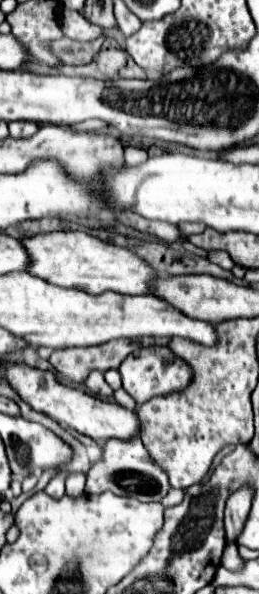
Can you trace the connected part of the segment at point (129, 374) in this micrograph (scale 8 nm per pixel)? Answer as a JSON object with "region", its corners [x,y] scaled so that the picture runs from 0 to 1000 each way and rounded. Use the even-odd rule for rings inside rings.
{"region":[[[541,584],[471,608],[456,621],[471,631],[471,652],[517,668],[533,682],[579,675],[602,665],[687,662],[749,638],[734,614],[718,614],[718,608],[695,608],[695,601],[664,601],[656,594],[664,591],[649,584]]]}

